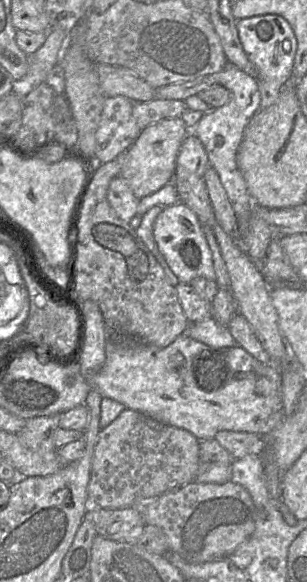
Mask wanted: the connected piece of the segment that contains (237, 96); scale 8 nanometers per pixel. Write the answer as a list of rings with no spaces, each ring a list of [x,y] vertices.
[[[229,62],[221,71],[209,75],[213,76],[216,83],[223,85],[231,92],[232,99],[229,103],[219,108],[210,107],[198,95],[185,99],[184,101],[188,109],[204,112],[204,116],[193,131],[190,132],[194,132],[197,135],[206,149],[209,163],[217,172],[232,204],[242,237],[249,229],[249,221],[253,214],[253,199],[246,181],[238,168],[236,155],[247,124],[260,109],[261,96],[259,85],[256,78]]]

